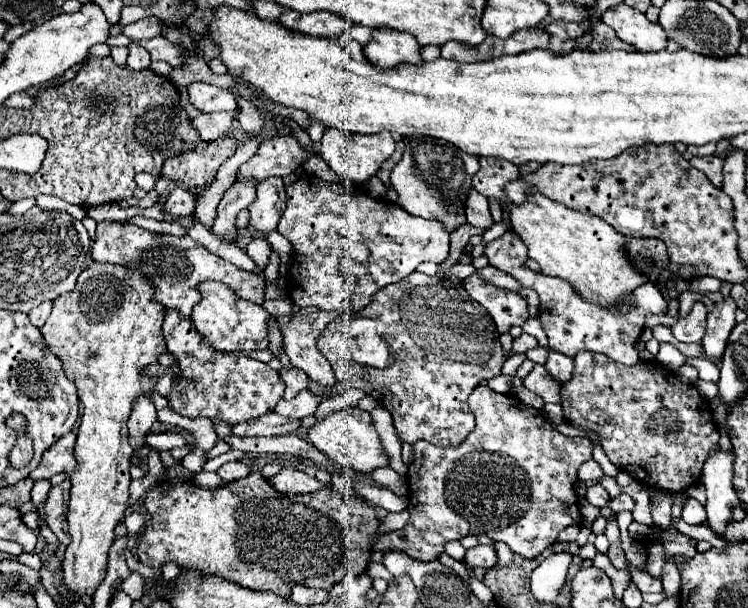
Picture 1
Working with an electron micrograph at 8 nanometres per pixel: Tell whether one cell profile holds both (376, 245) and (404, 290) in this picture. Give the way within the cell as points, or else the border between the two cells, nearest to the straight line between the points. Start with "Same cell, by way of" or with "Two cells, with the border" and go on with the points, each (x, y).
Two cells, with the border (341, 313), (360, 311), (372, 301), (372, 298), (383, 287), (398, 283), (417, 270)

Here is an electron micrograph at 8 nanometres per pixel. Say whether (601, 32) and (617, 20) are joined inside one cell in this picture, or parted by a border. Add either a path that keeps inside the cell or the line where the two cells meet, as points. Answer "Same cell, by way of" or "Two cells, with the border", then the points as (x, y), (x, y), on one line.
Two cells, with the border (600, 19), (605, 25), (608, 25), (615, 31), (616, 36), (621, 41), (635, 46), (638, 52)

